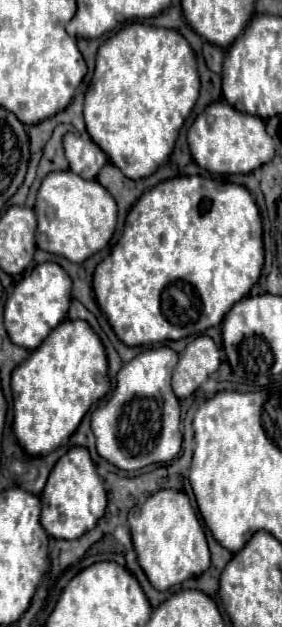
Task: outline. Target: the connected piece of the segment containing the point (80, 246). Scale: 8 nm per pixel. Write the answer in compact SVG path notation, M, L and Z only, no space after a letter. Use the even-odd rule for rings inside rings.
M71 170L49 172L45 176L37 192L35 214L39 218L37 246L77 264L103 250L109 244L117 224L115 198L111 198L111 194L107 194L107 190L99 186L99 182L85 180ZM49 212L53 214L49 216Z

